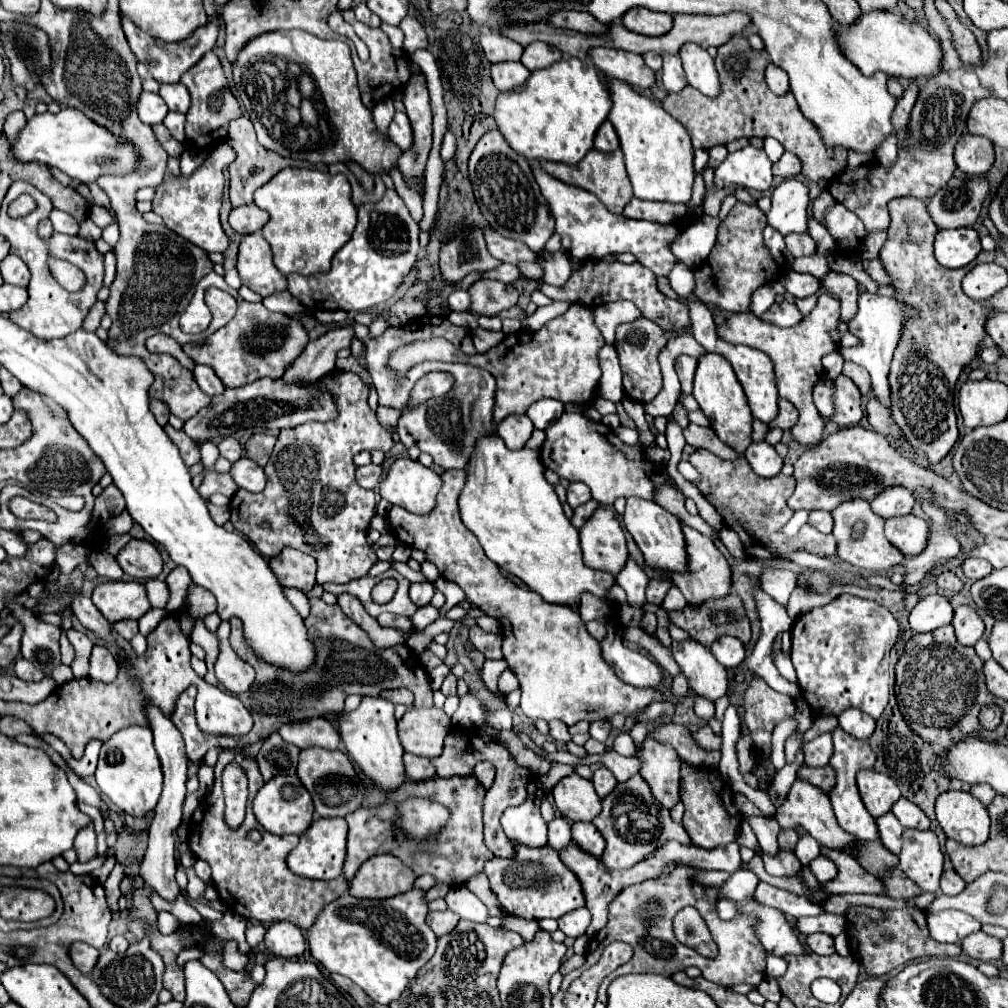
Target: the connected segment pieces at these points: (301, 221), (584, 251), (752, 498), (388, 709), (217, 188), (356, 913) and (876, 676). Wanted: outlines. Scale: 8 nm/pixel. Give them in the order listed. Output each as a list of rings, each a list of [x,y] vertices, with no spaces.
[[[284,168],[266,186],[258,188],[254,202],[270,214],[270,222],[262,228],[264,238],[272,246],[274,264],[282,274],[302,274],[312,276],[318,272],[328,272],[334,254],[350,240],[356,226],[356,206],[352,202],[350,182],[344,174],[328,174],[308,168]]]
[[[540,166],[534,168],[534,178],[548,200],[550,212],[556,220],[556,232],[562,236],[562,248],[578,260],[586,258],[604,258],[610,252],[630,252],[636,256],[636,262],[650,268],[656,276],[668,276],[672,266],[678,262],[678,258],[672,254],[670,246],[672,242],[682,234],[686,226],[678,224],[658,224],[658,222],[646,222],[646,220],[630,220],[622,214],[612,214],[598,202],[598,198],[592,198],[590,192],[582,188],[568,186],[550,174],[546,174]]]
[[[704,448],[696,450],[690,456],[690,464],[700,474],[700,480],[694,486],[716,508],[724,524],[740,536],[750,560],[788,560],[788,554],[796,550],[806,550],[820,558],[836,554],[836,540],[832,538],[832,534],[824,536],[810,524],[800,528],[800,536],[786,538],[782,534],[782,526],[788,522],[786,500],[792,496],[796,488],[794,476],[776,474],[774,478],[760,478],[752,472],[744,456],[738,458],[736,462],[730,462],[730,460],[720,460],[718,456],[714,456]]]
[[[364,696],[360,706],[352,714],[340,716],[340,736],[348,750],[348,756],[362,768],[362,772],[384,792],[396,790],[404,784],[406,774],[402,766],[404,748],[398,740],[396,732],[396,718],[394,718],[394,704],[386,698],[372,698]]]
[[[222,142],[212,150],[200,168],[196,168],[188,178],[170,178],[156,188],[154,212],[162,216],[164,224],[180,234],[184,240],[198,244],[198,248],[210,252],[224,252],[228,248],[228,236],[220,224],[220,206],[224,194],[224,168],[234,160],[234,150],[228,142]]]
[[[412,888],[410,892],[404,892],[404,894],[398,894],[392,898],[384,898],[384,900],[360,900],[350,894],[340,896],[334,902],[330,902],[318,916],[316,924],[312,928],[308,928],[306,936],[308,936],[308,944],[310,944],[310,954],[328,972],[350,978],[374,1002],[388,1006],[390,1002],[400,998],[400,994],[406,990],[406,986],[416,976],[416,972],[436,952],[436,936],[424,922],[426,914],[428,914],[428,900],[426,900],[426,892],[420,888]]]
[[[842,594],[826,606],[812,608],[806,614],[800,614],[792,624],[792,664],[798,674],[798,686],[804,700],[810,704],[814,714],[838,716],[846,708],[858,708],[872,718],[880,718],[888,704],[890,690],[890,650],[898,640],[898,620],[886,606],[871,600],[864,600],[852,594]]]

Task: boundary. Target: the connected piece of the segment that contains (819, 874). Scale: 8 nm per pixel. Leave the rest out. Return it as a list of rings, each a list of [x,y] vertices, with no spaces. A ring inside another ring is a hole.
[[[818,856],[812,864],[810,864],[814,876],[818,878],[818,882],[828,882],[838,874],[838,868],[834,862],[830,862],[830,858],[826,856]]]

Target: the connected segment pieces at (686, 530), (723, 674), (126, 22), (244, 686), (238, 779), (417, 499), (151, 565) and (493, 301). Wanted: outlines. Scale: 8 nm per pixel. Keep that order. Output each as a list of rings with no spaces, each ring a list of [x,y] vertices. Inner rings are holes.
[[[682,522],[682,534],[686,538],[686,558],[688,558],[688,566],[684,572],[674,572],[672,574],[672,582],[682,590],[684,598],[690,604],[700,604],[708,598],[722,598],[730,592],[732,586],[732,570],[728,560],[724,558],[724,554],[714,546],[712,538],[700,534],[698,530],[686,526]]]
[[[688,638],[682,642],[672,642],[670,650],[674,660],[686,674],[690,688],[698,696],[714,702],[726,694],[728,672],[704,644]]]
[[[122,16],[122,28],[124,34],[126,34],[126,38],[128,38],[128,44],[130,44],[132,52],[136,54],[136,58],[138,58],[140,62],[144,62],[144,64],[148,66],[150,74],[162,84],[162,82],[178,82],[180,76],[182,76],[186,70],[190,70],[208,50],[214,48],[218,24],[212,22],[212,24],[208,24],[208,26],[200,26],[190,38],[186,38],[186,40],[182,40],[182,42],[174,42],[174,44],[168,44],[168,42],[162,42],[162,40],[152,38],[150,34],[146,34],[146,32],[140,30],[138,26],[132,24],[132,20],[126,18],[126,16]]]
[[[222,622],[218,628],[218,638],[220,638],[220,656],[216,662],[216,678],[230,690],[230,692],[246,692],[252,682],[254,682],[254,668],[240,660],[236,652],[228,644],[228,634],[230,634],[230,622]]]
[[[230,762],[222,772],[222,790],[224,790],[224,822],[228,828],[238,830],[244,820],[246,796],[248,796],[248,780],[244,770]]]
[[[398,458],[380,482],[380,496],[390,504],[402,506],[412,514],[430,514],[442,486],[440,476],[410,458]]]
[[[130,540],[116,556],[124,574],[136,580],[150,580],[162,572],[162,558],[148,540]]]
[[[478,280],[468,288],[468,294],[472,298],[472,312],[478,316],[496,316],[518,302],[518,290],[498,280]]]

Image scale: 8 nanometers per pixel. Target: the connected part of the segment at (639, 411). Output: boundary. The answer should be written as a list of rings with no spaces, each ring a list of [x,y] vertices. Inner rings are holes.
[[[628,398],[628,414],[636,422],[640,432],[640,446],[626,446],[618,440],[614,430],[602,422],[594,422],[578,412],[564,412],[556,422],[546,428],[546,442],[540,450],[542,464],[548,470],[554,470],[558,476],[568,478],[570,482],[586,482],[592,490],[592,498],[602,506],[612,506],[618,496],[638,496],[644,500],[654,498],[658,484],[666,484],[666,472],[662,466],[656,466],[646,460],[644,448],[654,444],[654,434],[650,432],[644,406]]]

